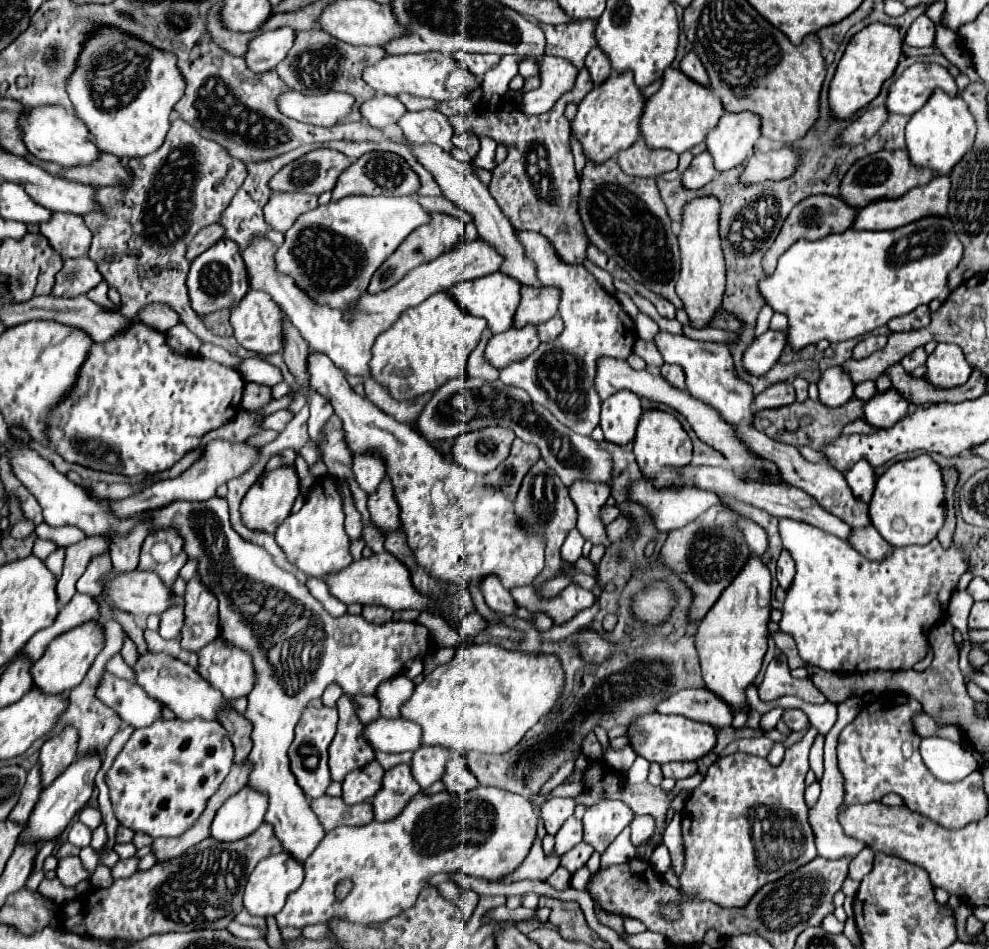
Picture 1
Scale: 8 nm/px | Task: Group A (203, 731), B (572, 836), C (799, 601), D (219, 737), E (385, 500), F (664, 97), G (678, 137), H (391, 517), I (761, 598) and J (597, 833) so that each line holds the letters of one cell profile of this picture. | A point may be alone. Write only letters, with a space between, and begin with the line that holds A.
A D
B
C
E H
F G
I
J

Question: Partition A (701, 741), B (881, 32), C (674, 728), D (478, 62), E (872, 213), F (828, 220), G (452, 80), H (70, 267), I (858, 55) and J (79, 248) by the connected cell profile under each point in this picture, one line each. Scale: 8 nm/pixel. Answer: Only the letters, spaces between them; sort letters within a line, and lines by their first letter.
A C
B I
D
E
F
G
H
J

